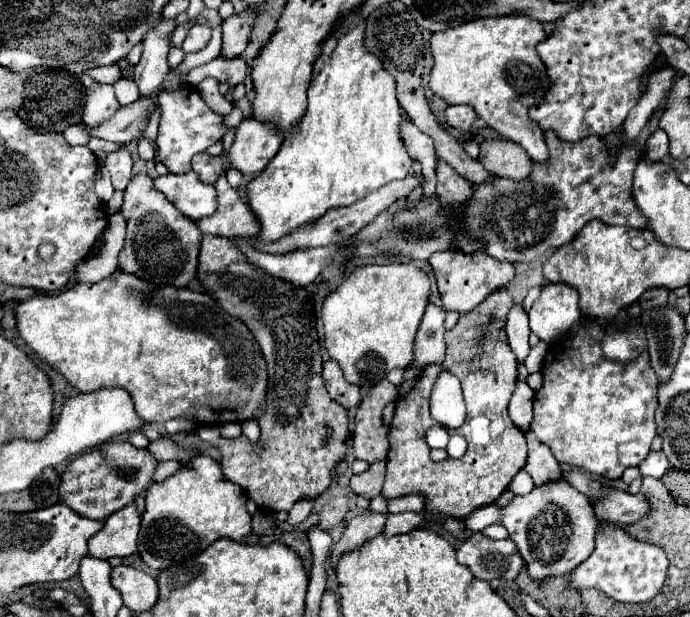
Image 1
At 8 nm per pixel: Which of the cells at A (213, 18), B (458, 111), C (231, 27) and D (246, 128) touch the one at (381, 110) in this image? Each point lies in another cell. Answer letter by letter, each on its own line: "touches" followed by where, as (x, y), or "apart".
A: apart
B: apart
C: apart
D: touches (269, 160)

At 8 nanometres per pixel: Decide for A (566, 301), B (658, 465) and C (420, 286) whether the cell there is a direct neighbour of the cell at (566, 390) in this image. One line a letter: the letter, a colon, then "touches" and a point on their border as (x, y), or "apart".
A: touches (559, 338)
B: touches (644, 458)
C: apart

